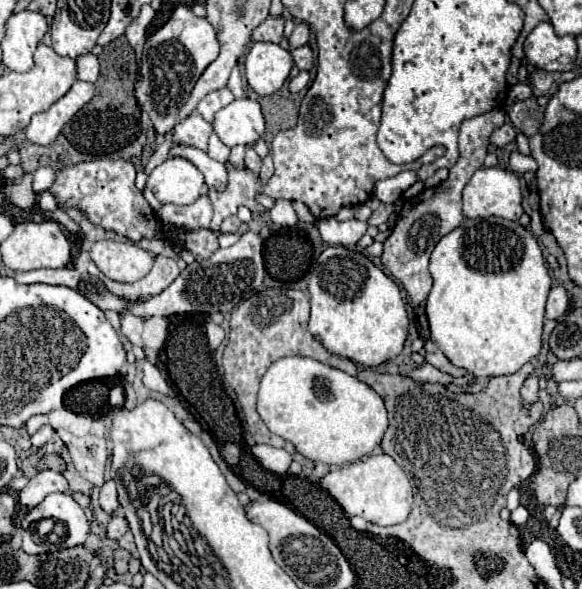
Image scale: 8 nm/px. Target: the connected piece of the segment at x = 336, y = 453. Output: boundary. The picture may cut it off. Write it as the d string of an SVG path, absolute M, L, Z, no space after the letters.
M285 357L269 367L261 381L257 409L275 435L291 441L303 457L315 463L353 463L371 453L387 431L383 399L369 385L307 357Z

